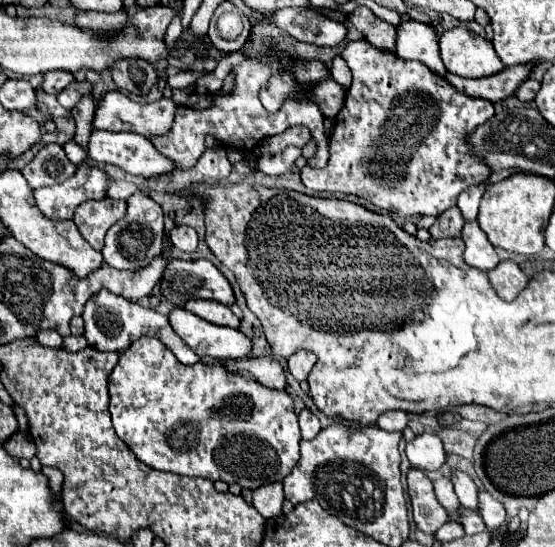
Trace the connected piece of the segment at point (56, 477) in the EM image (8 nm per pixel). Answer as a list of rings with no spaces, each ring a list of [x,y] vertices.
[[[42,467],[42,473],[46,473],[46,477],[50,479],[50,487],[54,493],[60,493],[60,485],[62,485],[62,471],[56,469],[56,467]]]

